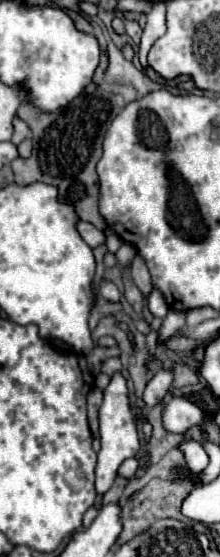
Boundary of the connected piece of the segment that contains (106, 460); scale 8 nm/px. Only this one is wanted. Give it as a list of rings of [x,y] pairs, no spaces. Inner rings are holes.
[[[121,374],[111,376],[111,384],[105,388],[105,398],[99,408],[99,436],[101,436],[101,450],[97,454],[97,468],[95,468],[95,490],[97,494],[105,494],[117,476],[117,468],[129,456],[135,456],[139,450],[139,434],[137,434],[137,420],[129,408],[129,390],[127,382]]]

